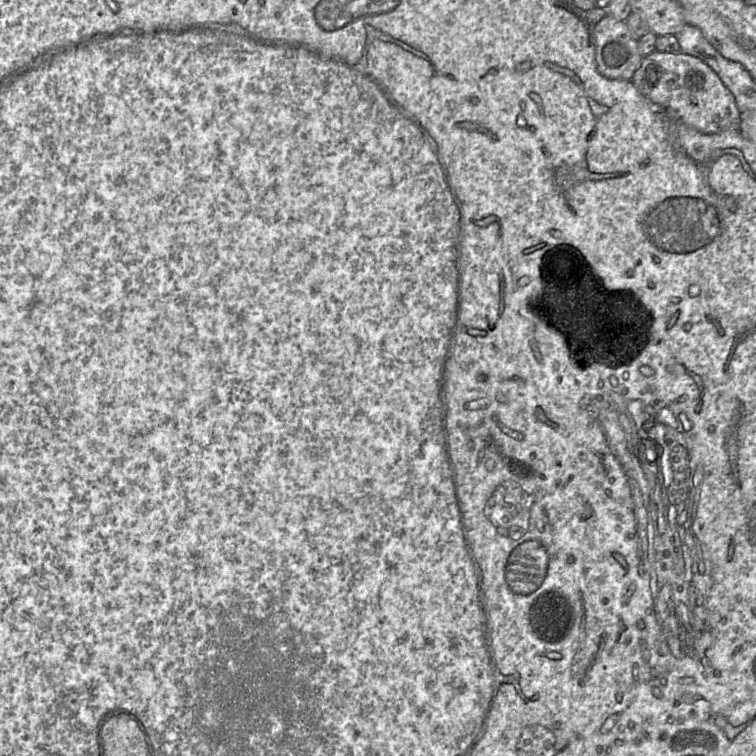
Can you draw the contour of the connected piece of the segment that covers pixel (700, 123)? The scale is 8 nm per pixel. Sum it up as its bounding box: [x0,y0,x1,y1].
[632,51,741,134]

